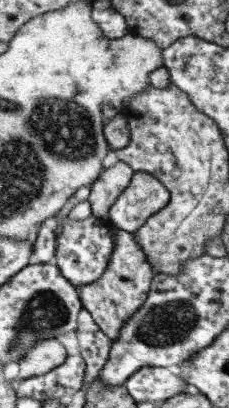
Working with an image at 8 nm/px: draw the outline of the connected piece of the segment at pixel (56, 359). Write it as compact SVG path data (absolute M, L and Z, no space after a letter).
M56 338L41 339L33 343L18 362L17 381L37 377L63 365L66 351Z

